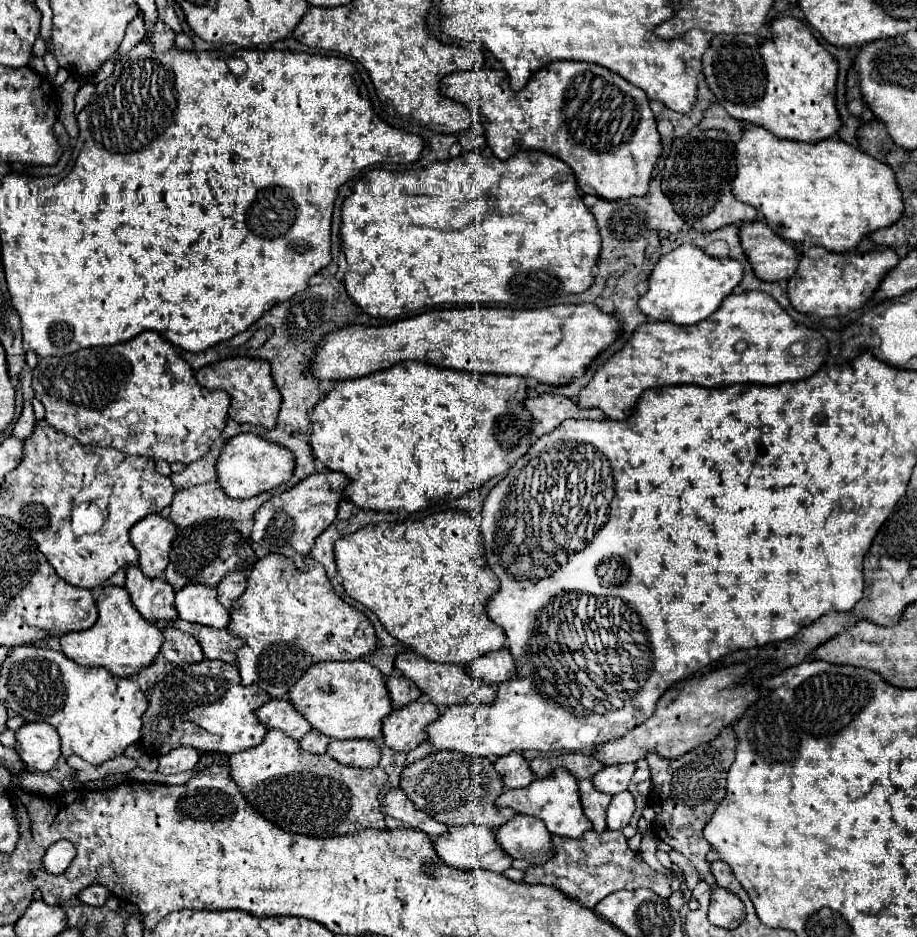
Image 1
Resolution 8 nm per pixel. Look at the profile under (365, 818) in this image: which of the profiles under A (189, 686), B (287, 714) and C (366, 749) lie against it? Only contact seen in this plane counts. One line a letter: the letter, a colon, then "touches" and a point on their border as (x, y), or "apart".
A: touches (251, 746)
B: touches (285, 733)
C: touches (347, 764)

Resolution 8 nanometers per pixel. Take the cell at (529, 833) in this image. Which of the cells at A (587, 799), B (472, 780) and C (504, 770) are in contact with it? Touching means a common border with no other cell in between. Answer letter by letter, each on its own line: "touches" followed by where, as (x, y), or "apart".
A: apart
B: touches (504, 823)
C: apart

